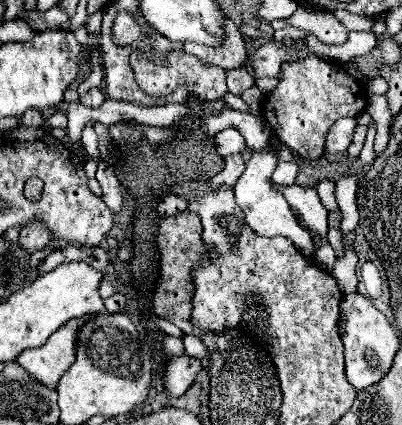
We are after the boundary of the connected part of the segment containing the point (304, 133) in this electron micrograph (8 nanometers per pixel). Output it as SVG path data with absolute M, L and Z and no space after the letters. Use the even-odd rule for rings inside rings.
M310 54L304 60L282 64L282 70L280 70L278 76L280 76L280 84L276 86L276 90L272 90L264 98L264 110L268 114L262 114L262 116L272 126L274 134L280 138L280 142L286 144L292 152L296 152L304 160L318 160L324 154L326 134L330 132L332 124L338 118L354 118L360 112L364 112L364 108L366 108L366 100L362 96L362 90L360 90L358 82L344 70L342 64L326 62L326 60Z

